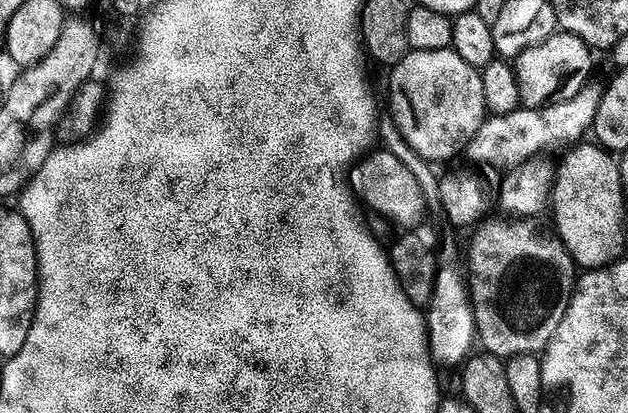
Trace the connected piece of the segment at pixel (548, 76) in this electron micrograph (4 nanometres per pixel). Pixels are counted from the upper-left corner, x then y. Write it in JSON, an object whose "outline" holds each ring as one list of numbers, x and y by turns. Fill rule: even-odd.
{"outline":[[564,30,553,32,543,42,539,42,535,46,527,46,527,50,523,50,512,61,513,74,517,79,519,90,519,98,521,99,521,107,523,108,541,108,553,101,571,99,580,87,590,79,589,71,593,68,593,56,589,45,584,44,578,36]]}

